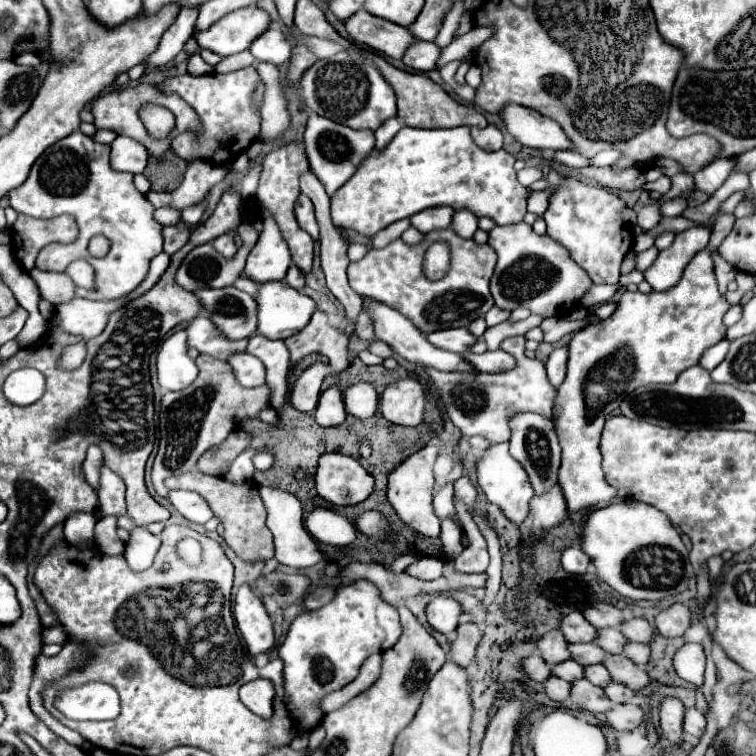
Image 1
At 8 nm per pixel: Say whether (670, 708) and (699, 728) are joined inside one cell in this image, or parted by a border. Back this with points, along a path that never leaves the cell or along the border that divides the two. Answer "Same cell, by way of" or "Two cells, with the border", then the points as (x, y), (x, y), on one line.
Two cells, with the border (686, 709), (686, 713), (684, 714), (683, 727), (684, 732), (687, 734), (687, 737)

